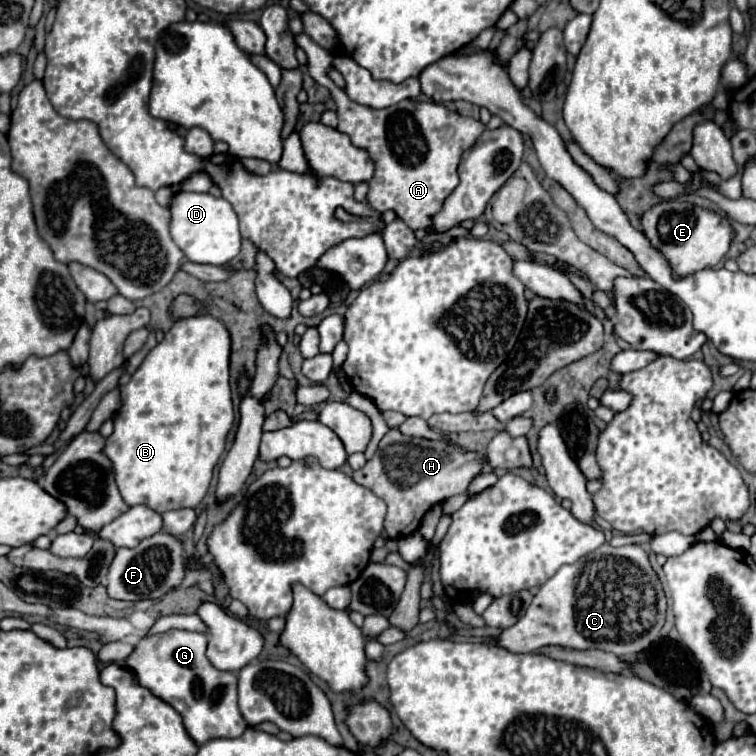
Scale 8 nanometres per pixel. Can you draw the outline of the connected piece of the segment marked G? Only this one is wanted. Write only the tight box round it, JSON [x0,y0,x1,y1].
[124,630,246,746]

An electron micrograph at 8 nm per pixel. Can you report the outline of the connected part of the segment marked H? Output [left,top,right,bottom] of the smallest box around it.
[354,428,482,540]

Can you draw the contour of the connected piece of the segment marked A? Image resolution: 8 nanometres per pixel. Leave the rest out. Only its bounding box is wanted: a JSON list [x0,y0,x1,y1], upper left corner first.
[294,34,486,230]

